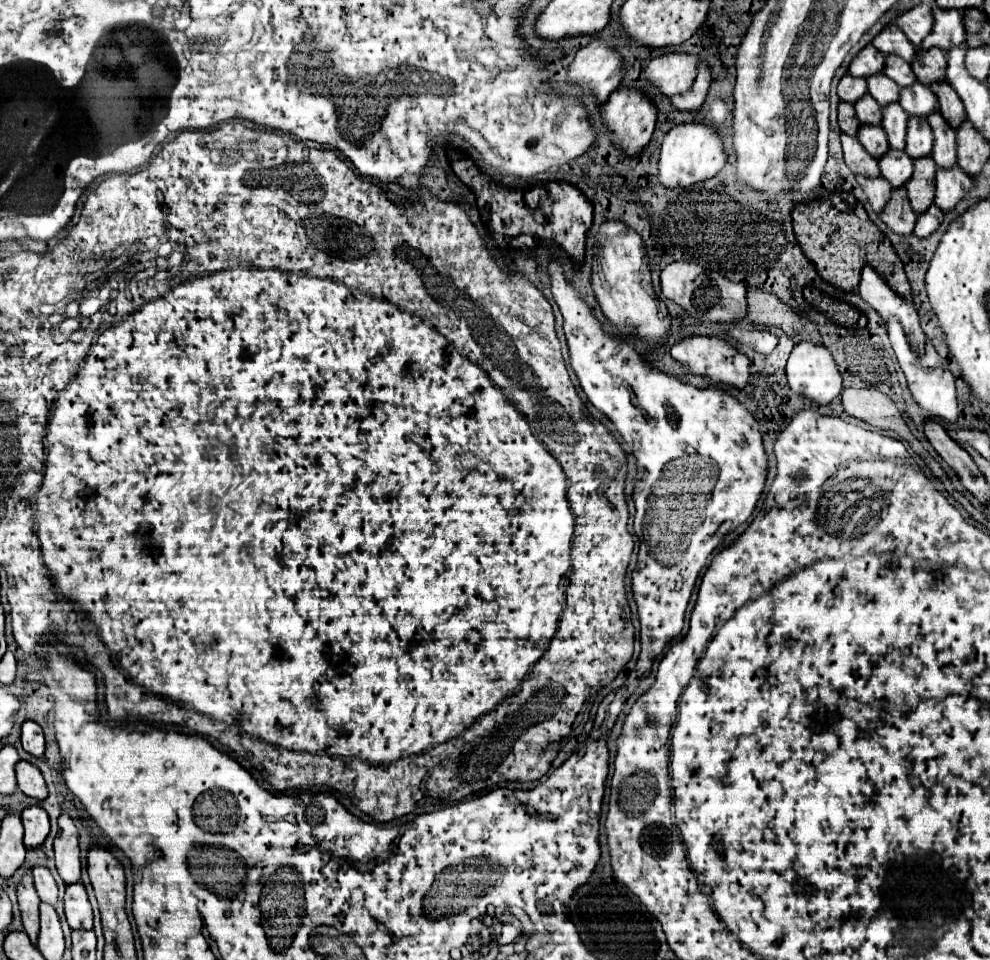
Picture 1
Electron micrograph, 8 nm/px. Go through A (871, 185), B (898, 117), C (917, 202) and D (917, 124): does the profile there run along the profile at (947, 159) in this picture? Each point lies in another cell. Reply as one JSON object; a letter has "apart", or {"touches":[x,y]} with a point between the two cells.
{"A":"apart","B":"apart","C":{"touches":[933,160]},"D":{"touches":[932,133]}}

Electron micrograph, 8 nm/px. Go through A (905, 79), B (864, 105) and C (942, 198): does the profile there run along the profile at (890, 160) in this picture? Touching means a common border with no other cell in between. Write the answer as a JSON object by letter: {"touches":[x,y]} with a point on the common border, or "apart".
{"A":"apart","B":"apart","C":"apart"}

